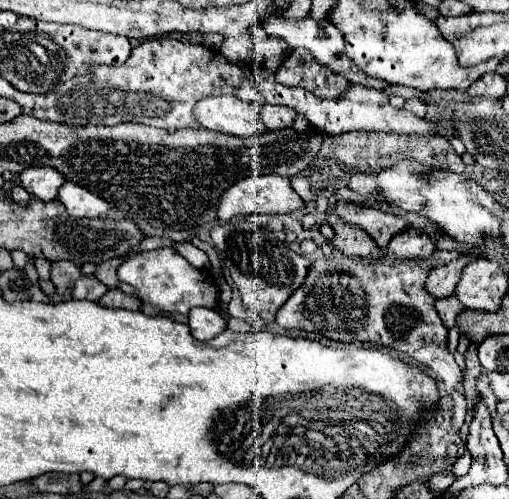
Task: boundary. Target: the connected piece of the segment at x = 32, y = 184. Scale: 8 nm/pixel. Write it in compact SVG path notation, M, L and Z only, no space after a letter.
M50 166L42 168L26 168L26 172L18 174L20 186L34 198L42 202L52 202L58 198L58 188L66 182L60 172Z

